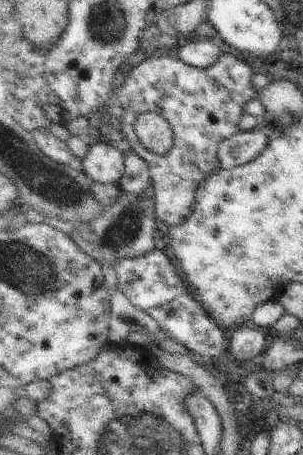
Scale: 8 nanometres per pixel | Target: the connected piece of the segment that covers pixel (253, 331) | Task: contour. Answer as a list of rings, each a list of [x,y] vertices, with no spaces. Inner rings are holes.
[[[253,323],[239,327],[231,334],[231,358],[236,358],[247,363],[260,360],[265,354],[266,334]]]

